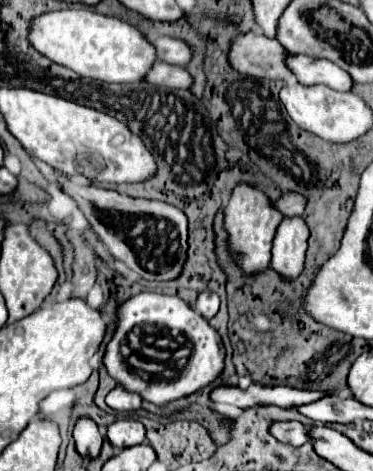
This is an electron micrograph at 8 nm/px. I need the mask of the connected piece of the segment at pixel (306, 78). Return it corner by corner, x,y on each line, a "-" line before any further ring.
290,54
288,64
290,70
296,74
298,82
302,84
326,84
338,92
350,92
354,86
352,76
326,58

